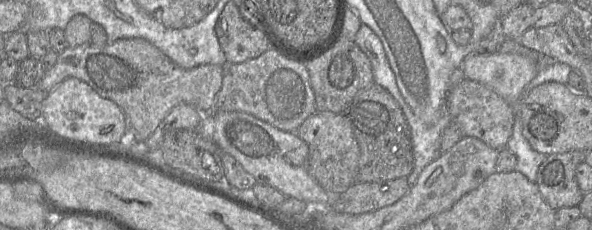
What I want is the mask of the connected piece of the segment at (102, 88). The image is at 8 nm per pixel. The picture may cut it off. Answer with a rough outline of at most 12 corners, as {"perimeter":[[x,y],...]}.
{"perimeter":[[147,40],[67,47],[44,72],[122,109],[144,142],[176,105],[211,112],[220,65],[181,68]]}

